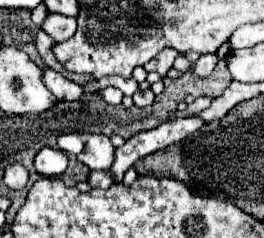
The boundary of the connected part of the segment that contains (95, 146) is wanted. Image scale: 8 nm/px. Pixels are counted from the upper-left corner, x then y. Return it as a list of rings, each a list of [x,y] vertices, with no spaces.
[[[62,134],[58,136],[58,148],[66,154],[74,154],[90,170],[108,170],[114,160],[114,146],[104,134]]]

